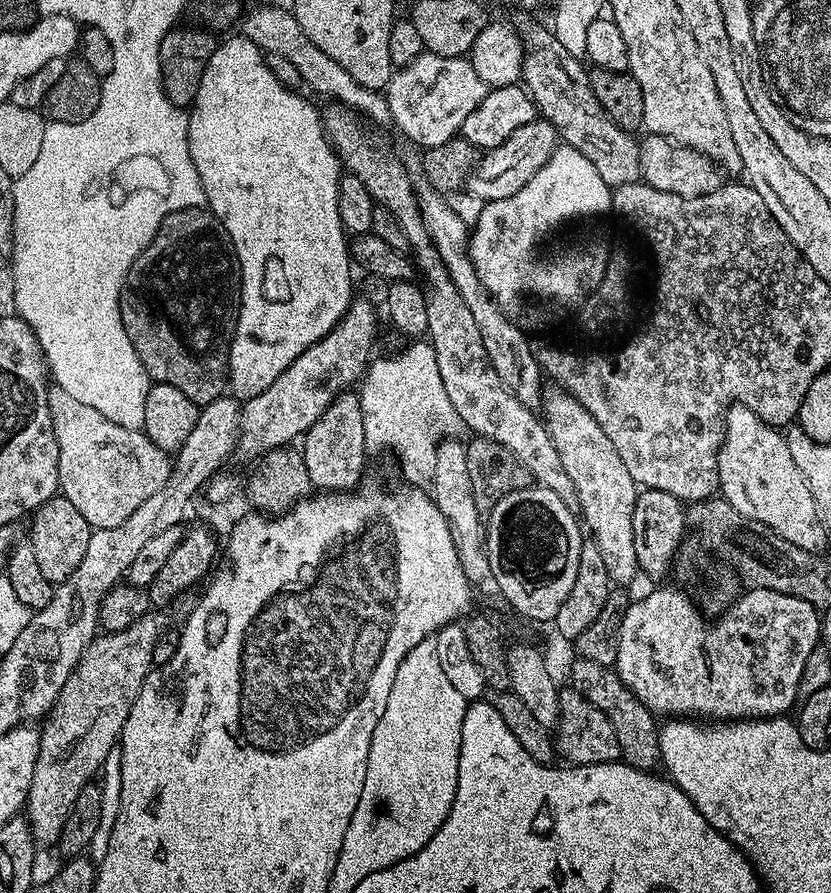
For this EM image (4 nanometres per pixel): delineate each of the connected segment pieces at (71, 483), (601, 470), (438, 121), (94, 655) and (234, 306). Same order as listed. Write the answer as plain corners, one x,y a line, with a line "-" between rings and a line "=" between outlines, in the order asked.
53,383
48,390
54,438
58,438
59,491
86,518
92,529
118,526
172,477
169,453
158,450
141,429
127,428
98,414
94,406
78,402
=
559,386
545,387
538,405
554,450
566,469
570,482
574,482
575,503
584,511
583,523
596,541
598,550
606,562
606,574
616,586
628,586
638,576
638,558
634,554
634,502
638,495
638,485
630,478
630,470
622,463
614,442
606,438
606,430
570,393
=
427,50
410,63
397,67
388,80
386,97
391,123
408,140
427,150
440,146
459,133
462,122
486,98
490,91
486,82
478,78
471,59
464,56
439,56
=
150,610
126,630
97,635
86,646
83,658
52,703
40,728
40,749
26,805
28,828
37,845
55,845
59,841
74,798
101,771
106,754
119,741
138,690
142,690
142,682
146,682
154,667
154,642
169,631
164,612
167,611
=
187,208
161,222
154,238
130,266
120,290
120,317
142,366
148,371
149,381
175,386
198,406
225,395
228,348
240,313
240,286
240,263
236,261
232,239
211,211

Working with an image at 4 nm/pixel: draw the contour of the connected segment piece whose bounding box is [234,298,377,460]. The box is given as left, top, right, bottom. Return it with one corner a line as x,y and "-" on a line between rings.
363,298
348,305
346,315
332,328
330,334
310,346
262,390
262,394
243,401
240,410
240,437
235,455
248,460
261,457
272,449
291,445
292,439
304,435
321,417
322,411
341,392
353,387
371,363
376,336
376,308

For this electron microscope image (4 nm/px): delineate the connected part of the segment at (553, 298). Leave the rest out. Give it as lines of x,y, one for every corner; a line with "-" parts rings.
561,143
553,150
546,164
516,194
501,200
489,200
485,203
478,220
471,225
468,237
468,254
482,286
486,286
486,290
492,295
492,301
508,315
508,319
515,320
525,330
531,330
531,328
538,327
539,324
546,323
547,320
554,319
559,312
566,311
571,304
577,303
576,305
579,305
585,299
586,293
593,283
592,275
595,272
604,272
608,265
610,240
604,237
604,215
607,217
611,210
612,189
606,182
602,182
598,170
594,170
594,166
590,163
590,158
586,158
586,154
580,154
578,150
574,150
565,143

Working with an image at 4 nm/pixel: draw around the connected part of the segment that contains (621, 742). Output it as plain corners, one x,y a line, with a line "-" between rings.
579,658
573,661
571,687
581,692
591,704
598,706
598,710
602,710
606,718
610,718
610,726
614,726
623,763
629,764
632,768
655,769
652,767
657,767
660,758
660,735
654,713
625,686
615,667

